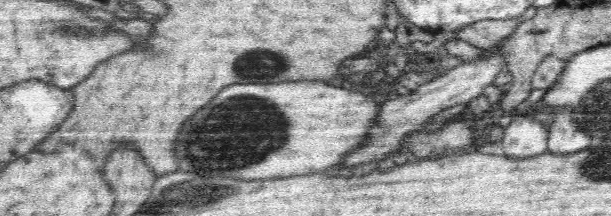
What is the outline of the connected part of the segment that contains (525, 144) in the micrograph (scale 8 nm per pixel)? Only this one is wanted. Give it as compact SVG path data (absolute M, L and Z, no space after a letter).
M533 111L516 116L509 123L503 134L503 139L497 145L500 154L518 158L528 158L539 155L547 151L547 140L549 131L544 124L534 119Z

